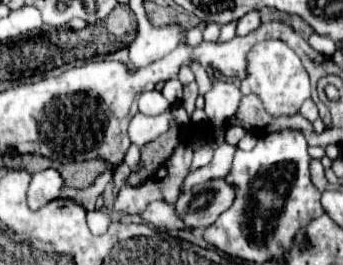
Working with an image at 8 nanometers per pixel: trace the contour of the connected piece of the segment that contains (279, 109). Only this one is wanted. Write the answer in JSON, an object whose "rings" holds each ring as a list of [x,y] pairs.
{"rings":[[[263,41],[257,43],[251,53],[249,53],[249,69],[247,69],[247,79],[241,81],[241,91],[255,93],[263,105],[265,111],[273,117],[281,115],[295,115],[299,113],[301,105],[305,99],[311,97],[311,85],[309,85],[309,75],[297,57],[295,51],[291,51],[285,43],[281,41]]]}

